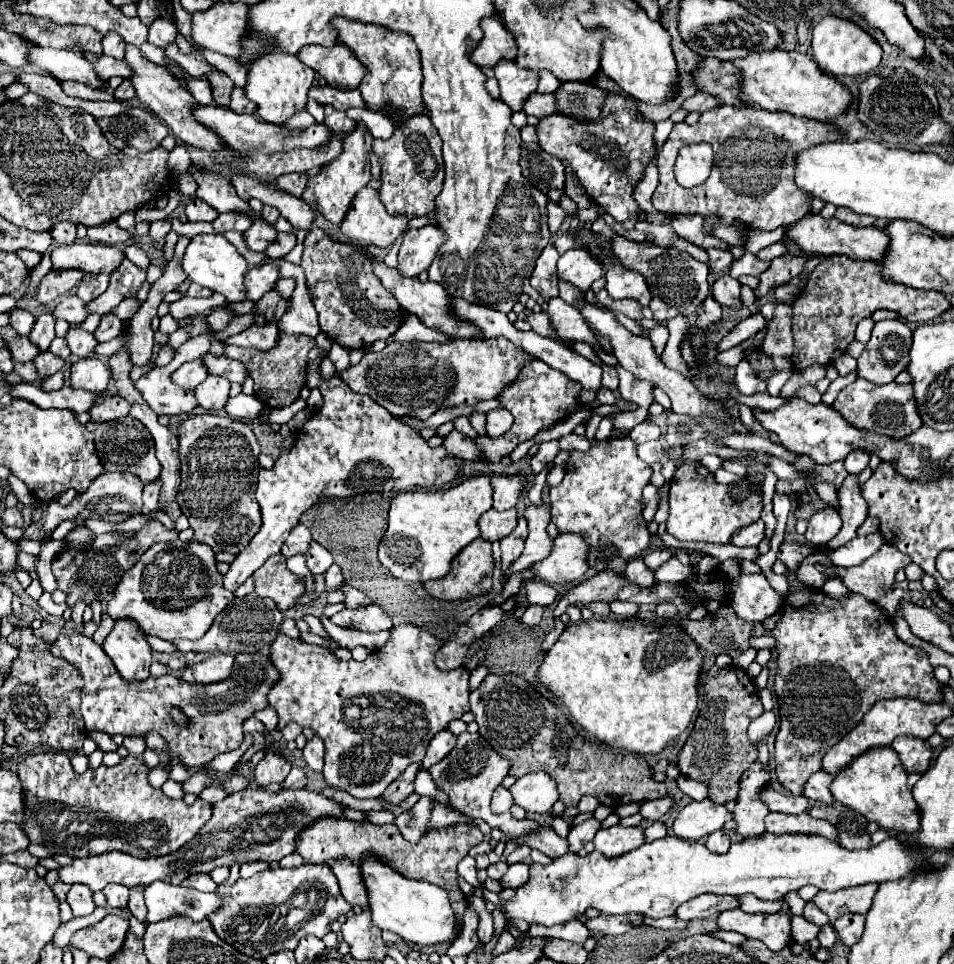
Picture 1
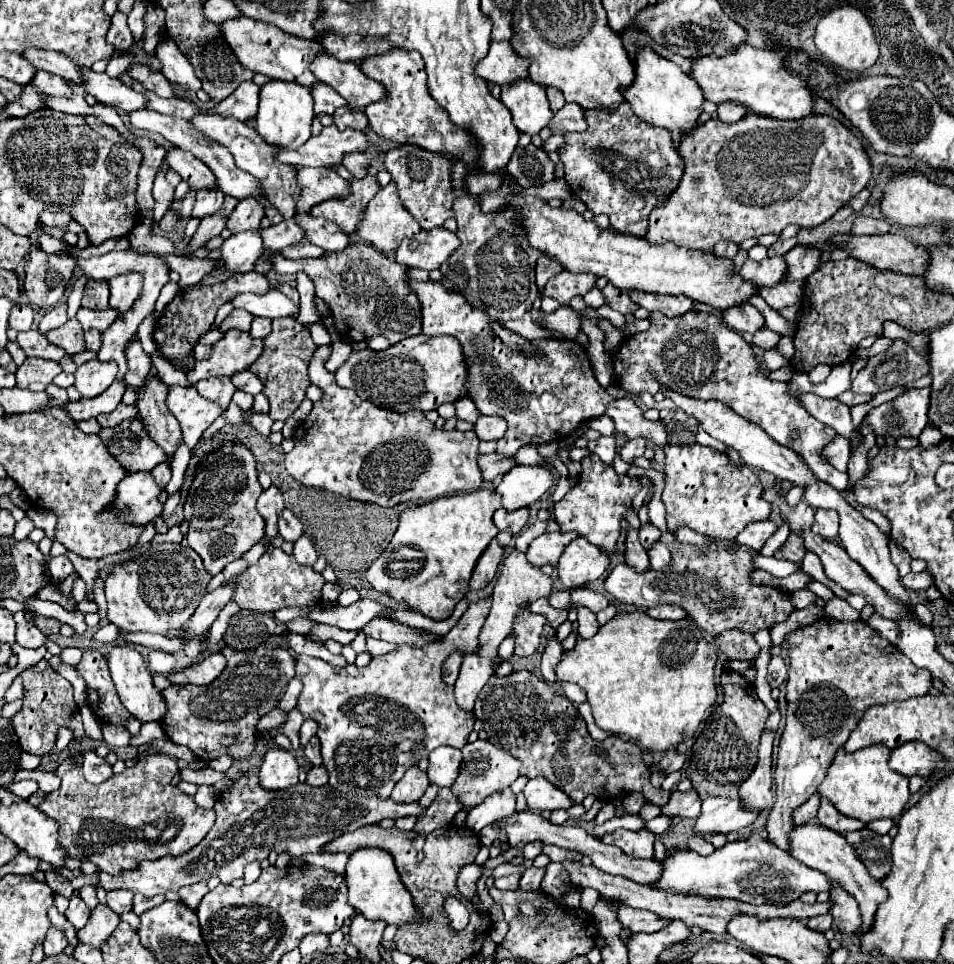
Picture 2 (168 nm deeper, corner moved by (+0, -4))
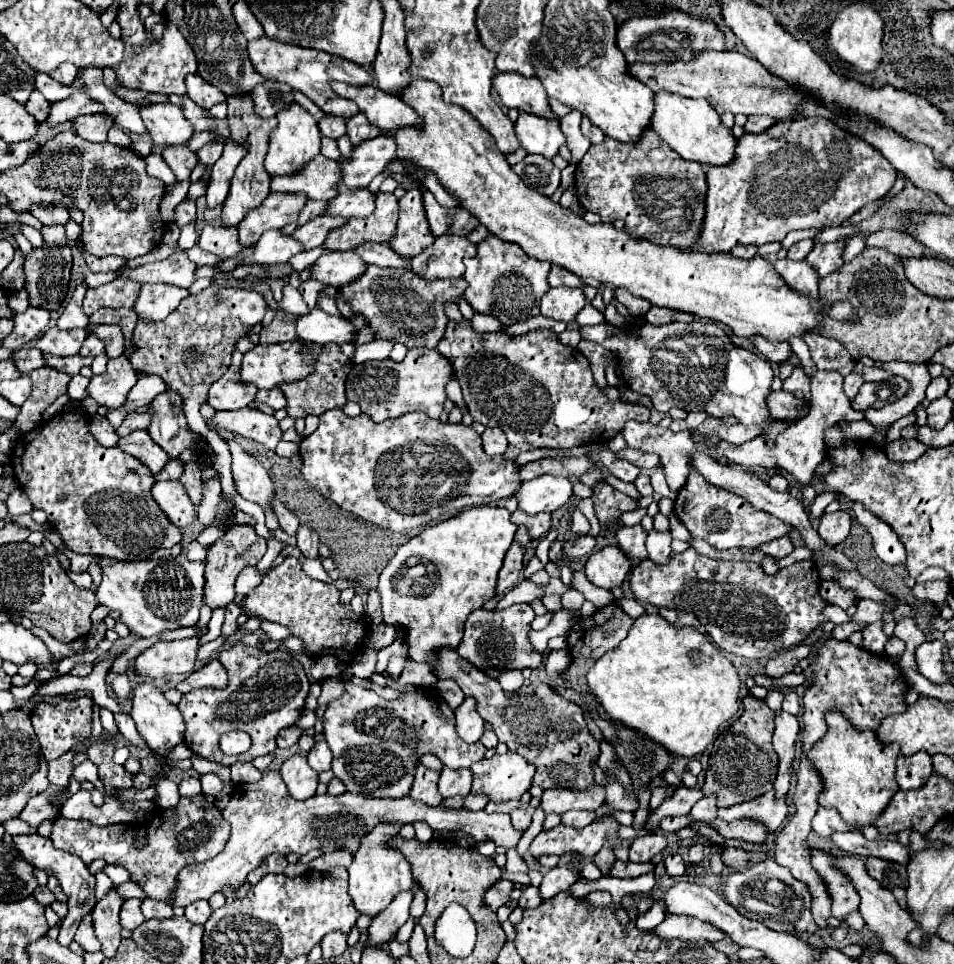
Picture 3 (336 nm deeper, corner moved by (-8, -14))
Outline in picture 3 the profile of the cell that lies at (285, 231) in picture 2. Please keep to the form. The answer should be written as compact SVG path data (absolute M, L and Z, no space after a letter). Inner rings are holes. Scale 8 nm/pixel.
M320 216L314 218L310 222L306 222L304 226L298 226L294 230L294 238L304 246L304 250L312 250L316 246L324 244L324 238L328 238L328 232L332 228L338 228L346 222L346 218L332 218L332 216Z

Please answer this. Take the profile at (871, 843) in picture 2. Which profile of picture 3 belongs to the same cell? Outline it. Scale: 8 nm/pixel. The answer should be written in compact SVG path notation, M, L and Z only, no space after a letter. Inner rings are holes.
M866 858L868 874L878 880L884 888L888 888L902 908L906 908L906 870L898 862L888 862L884 858Z

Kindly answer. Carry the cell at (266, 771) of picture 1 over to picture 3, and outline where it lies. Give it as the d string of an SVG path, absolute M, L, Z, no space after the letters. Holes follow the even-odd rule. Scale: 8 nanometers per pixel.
M294 754L288 760L284 760L280 774L292 798L306 800L314 796L316 786L318 786L318 774L308 766L306 756Z

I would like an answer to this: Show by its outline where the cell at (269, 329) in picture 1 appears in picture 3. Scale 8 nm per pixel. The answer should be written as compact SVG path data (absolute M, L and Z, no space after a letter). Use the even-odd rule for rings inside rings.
M280 314L274 316L274 320L266 328L262 328L262 332L260 332L260 344L264 344L264 346L280 344L280 342L286 342L292 338L296 338L294 324L284 320Z

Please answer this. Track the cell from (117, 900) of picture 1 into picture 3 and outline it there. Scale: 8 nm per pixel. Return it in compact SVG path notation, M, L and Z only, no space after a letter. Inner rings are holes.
M128 898L122 904L122 908L120 908L120 924L122 924L122 928L134 930L136 926L140 926L146 920L142 916L142 912L140 912L140 904L142 904L142 900L138 900L138 898Z

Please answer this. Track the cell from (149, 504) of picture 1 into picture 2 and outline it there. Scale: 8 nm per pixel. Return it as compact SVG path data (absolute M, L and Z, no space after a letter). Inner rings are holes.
M162 462L162 464L158 464L154 470L152 470L152 476L154 476L154 480L158 482L158 484L168 484L170 482L170 464L168 462Z

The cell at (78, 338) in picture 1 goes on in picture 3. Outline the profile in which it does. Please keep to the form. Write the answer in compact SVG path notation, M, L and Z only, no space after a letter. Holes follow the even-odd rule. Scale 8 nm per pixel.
M50 328L38 342L36 348L54 356L74 356L80 352L82 342L86 340L88 332L84 328L72 330L56 330Z

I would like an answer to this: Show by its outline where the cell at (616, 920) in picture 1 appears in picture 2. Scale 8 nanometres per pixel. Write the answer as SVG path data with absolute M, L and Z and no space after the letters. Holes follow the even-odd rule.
M620 908L618 910L618 916L620 916L620 922L622 926L630 928L632 932L658 932L662 930L664 926L670 924L668 918L662 918L662 916L656 916L654 912L648 912L648 910L632 910L632 908Z

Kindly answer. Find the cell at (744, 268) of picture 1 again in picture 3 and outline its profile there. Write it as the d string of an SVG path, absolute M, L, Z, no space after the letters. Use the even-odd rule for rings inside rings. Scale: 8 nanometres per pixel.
M776 260L774 270L782 276L790 290L804 294L812 300L818 298L818 274L806 262L792 262L792 260Z

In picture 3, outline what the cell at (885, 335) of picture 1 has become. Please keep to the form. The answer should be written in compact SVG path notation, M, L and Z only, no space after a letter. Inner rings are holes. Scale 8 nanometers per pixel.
M890 376L884 382L864 382L860 386L858 396L854 398L852 408L854 410L882 408L882 406L902 398L908 392L908 388L910 388L910 382L902 376Z

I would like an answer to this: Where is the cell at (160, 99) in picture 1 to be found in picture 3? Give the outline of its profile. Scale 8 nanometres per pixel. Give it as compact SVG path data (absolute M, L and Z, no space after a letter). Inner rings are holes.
M316 156L304 170L300 170L300 174L270 176L270 192L306 194L308 200L330 200L336 196L336 182L340 182L340 164Z

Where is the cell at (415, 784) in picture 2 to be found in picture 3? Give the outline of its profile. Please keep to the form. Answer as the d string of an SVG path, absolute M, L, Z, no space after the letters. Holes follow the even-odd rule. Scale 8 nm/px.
M420 764L416 768L416 780L414 780L414 786L408 796L412 800L424 802L428 806L440 806L442 796L438 792L438 776L440 776L438 772L428 770L424 764Z

